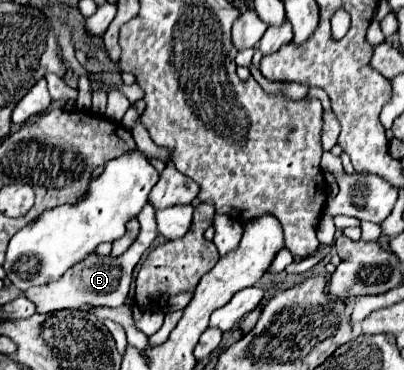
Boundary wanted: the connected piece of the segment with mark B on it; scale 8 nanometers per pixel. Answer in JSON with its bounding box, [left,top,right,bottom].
[24,203,158,313]

